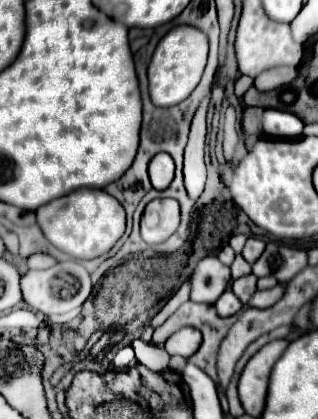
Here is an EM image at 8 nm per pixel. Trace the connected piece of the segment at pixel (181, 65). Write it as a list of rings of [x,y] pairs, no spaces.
[[[189,25],[173,27],[159,41],[147,69],[149,97],[155,107],[173,107],[173,105],[179,105],[183,99],[187,99],[187,95],[191,95],[191,91],[197,87],[203,75],[203,69],[207,63],[207,49],[209,45],[207,45],[205,33]]]

